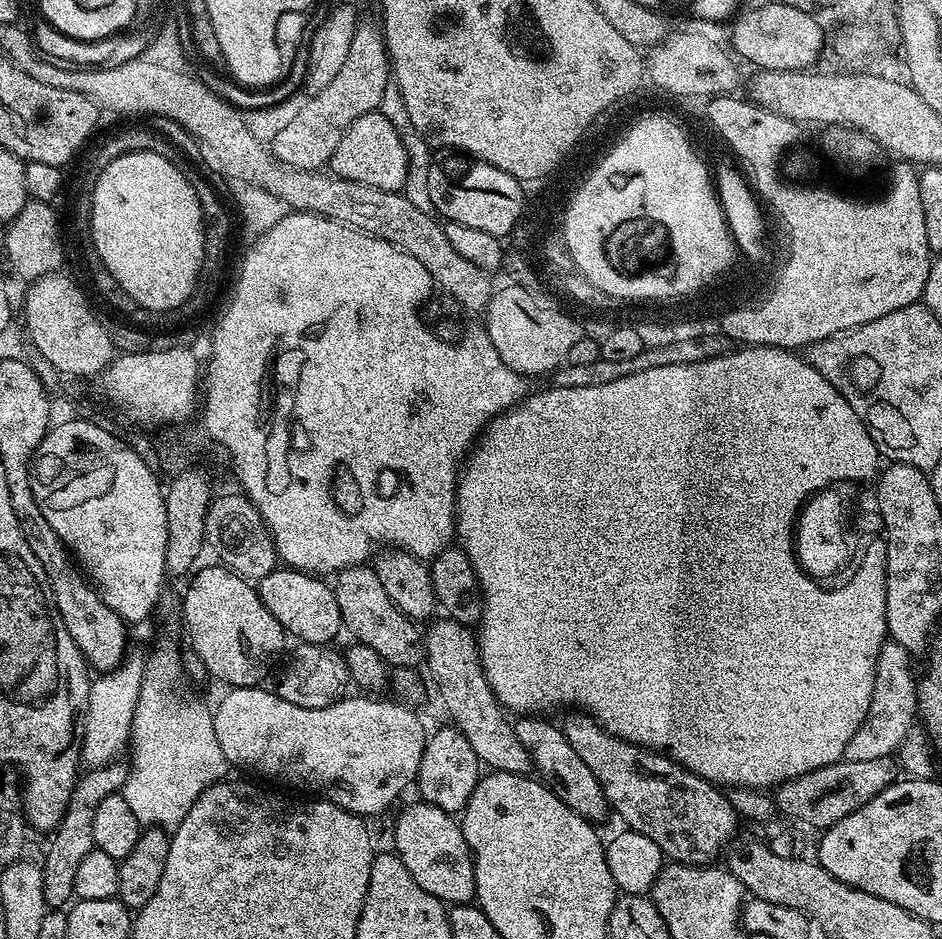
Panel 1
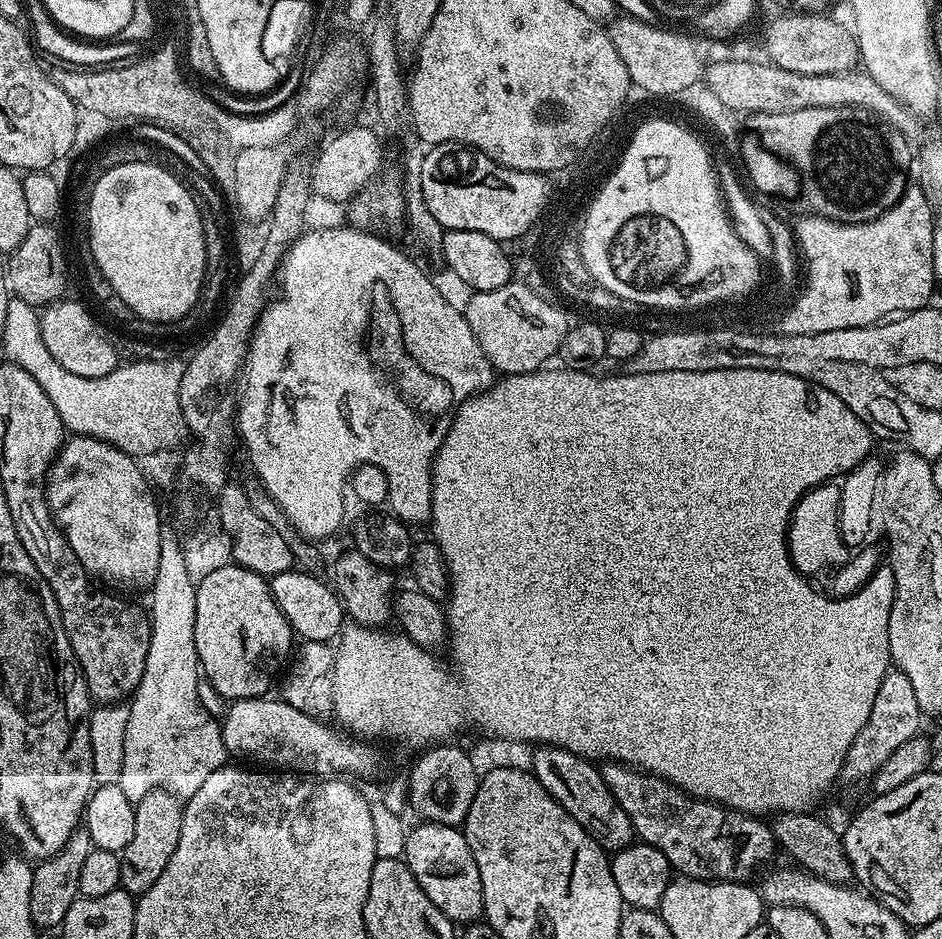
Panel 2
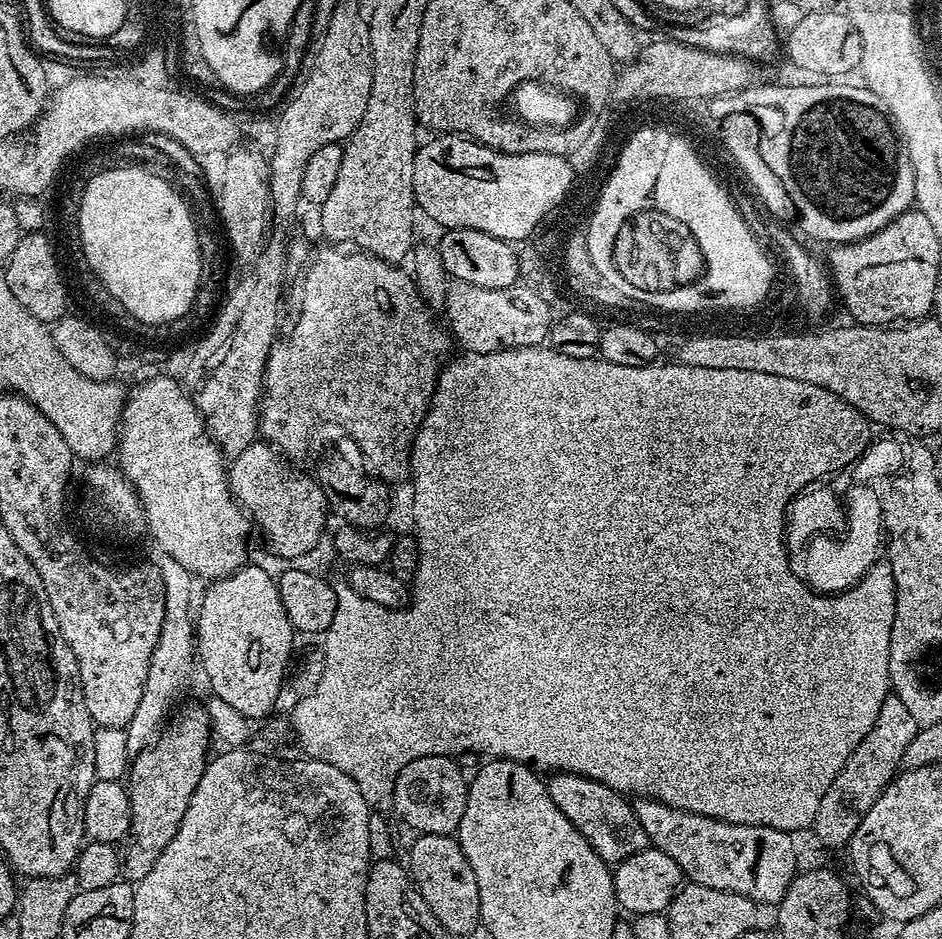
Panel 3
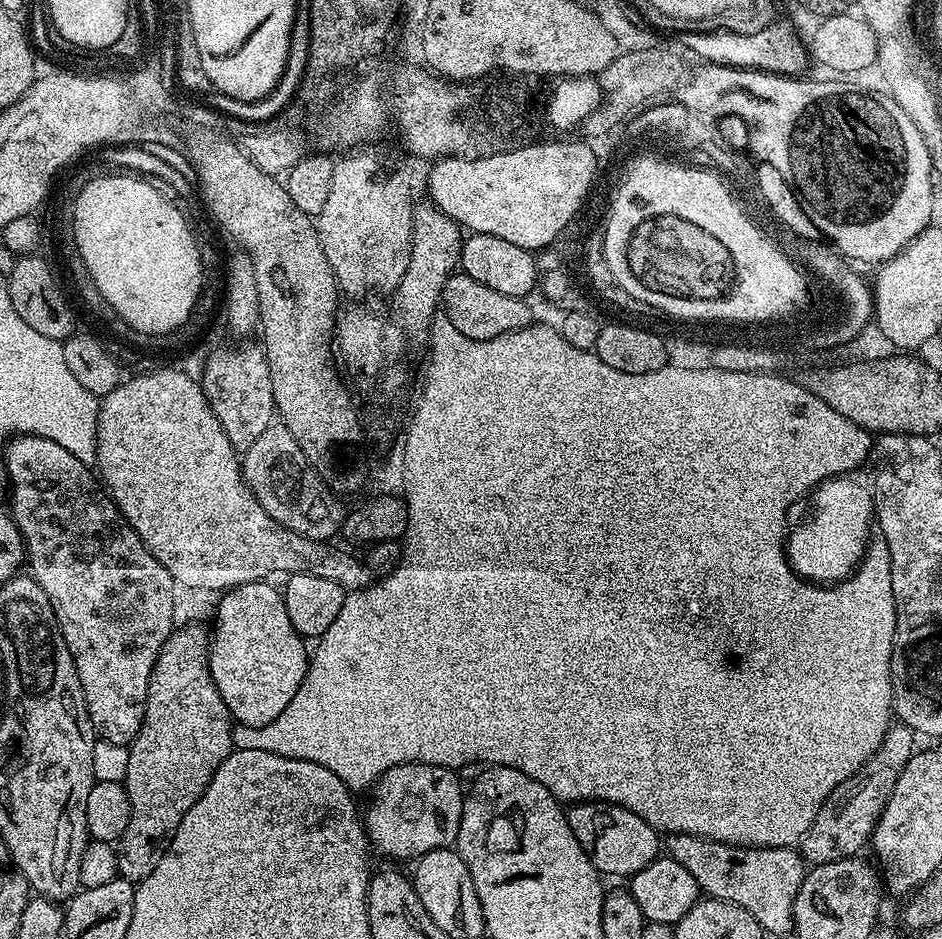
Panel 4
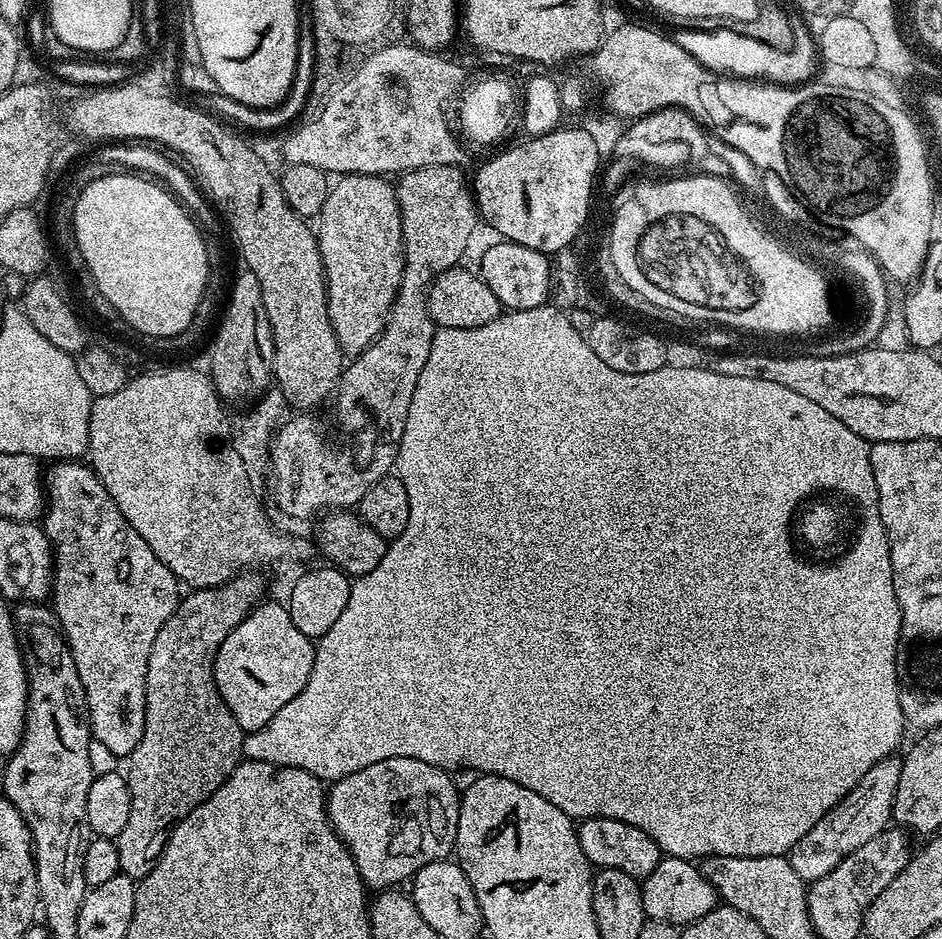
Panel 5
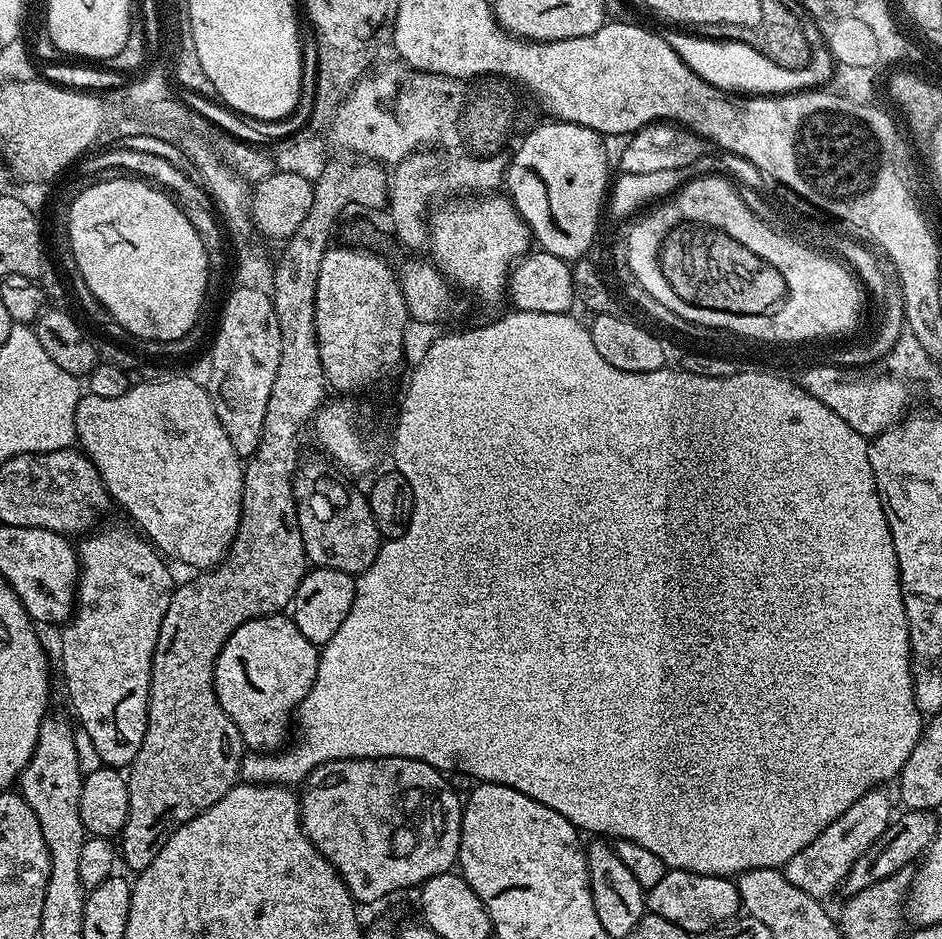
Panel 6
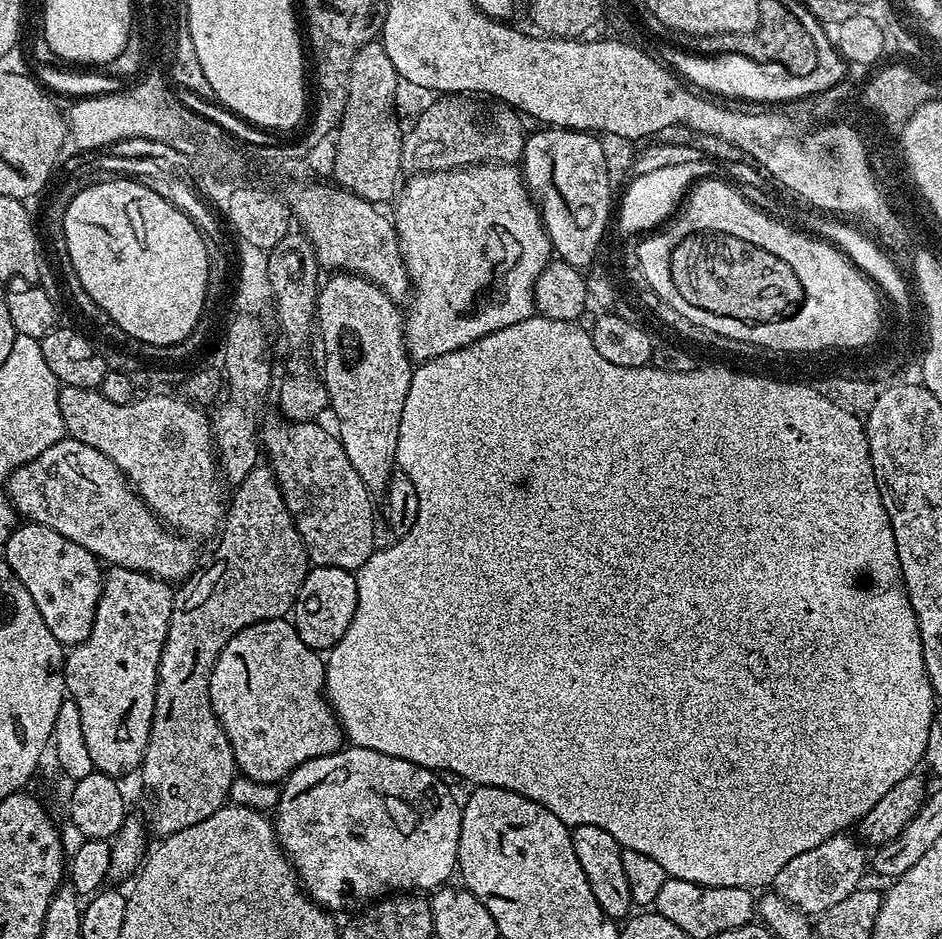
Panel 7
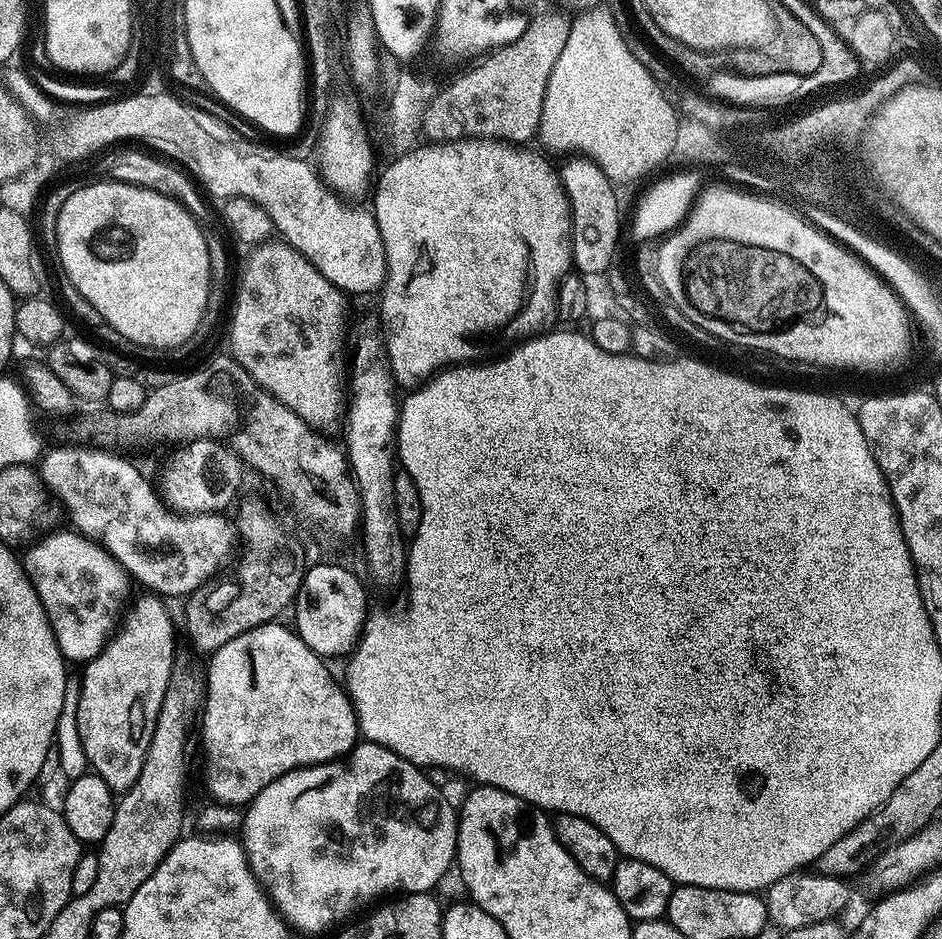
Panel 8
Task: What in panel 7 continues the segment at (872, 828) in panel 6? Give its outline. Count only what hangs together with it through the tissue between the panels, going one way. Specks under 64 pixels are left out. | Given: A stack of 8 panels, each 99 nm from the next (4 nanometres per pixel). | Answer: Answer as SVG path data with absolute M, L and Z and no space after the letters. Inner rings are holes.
M848 834L831 836L822 842L822 846L814 846L814 850L806 850L806 854L798 854L798 858L790 858L782 870L778 870L778 878L774 878L771 887L777 896L790 902L804 912L809 918L821 916L830 906L838 906L842 898L850 898L857 888L861 887L866 872L866 852L859 848Z

